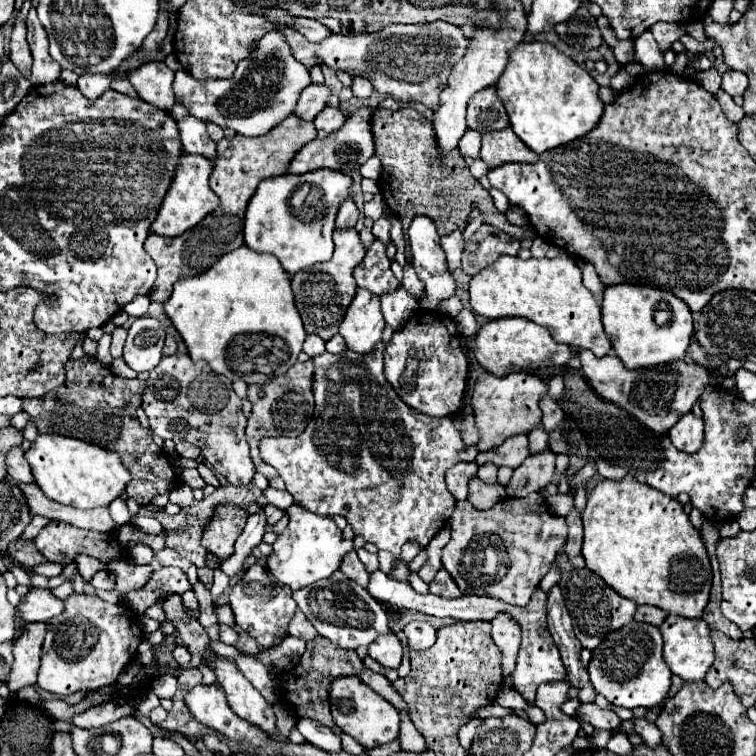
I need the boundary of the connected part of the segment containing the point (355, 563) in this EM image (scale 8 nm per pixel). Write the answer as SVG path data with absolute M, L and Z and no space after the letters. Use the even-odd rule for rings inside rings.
M355 550L349 552L349 556L345 556L345 560L343 560L343 564L341 564L341 572L343 572L349 580L357 582L361 588L367 588L367 586L369 586L369 572L367 572L367 568L363 566L363 562L357 558Z

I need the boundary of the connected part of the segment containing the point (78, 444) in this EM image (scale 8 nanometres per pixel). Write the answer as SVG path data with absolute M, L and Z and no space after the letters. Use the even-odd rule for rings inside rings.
M39 434L25 452L25 460L31 466L35 484L45 492L47 498L75 508L109 506L115 498L121 496L127 482L131 480L129 470L121 464L117 452L69 436Z

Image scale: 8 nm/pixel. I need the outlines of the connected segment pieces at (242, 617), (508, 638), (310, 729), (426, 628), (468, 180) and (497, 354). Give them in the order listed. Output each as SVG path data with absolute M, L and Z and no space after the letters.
M259 564L247 568L243 578L231 588L229 606L235 614L235 624L241 630L245 630L249 636L253 636L263 648L271 648L283 638L287 638L289 620L297 610L297 604L293 604L293 598L291 598L291 588L279 586L273 580L273 576L269 576L269 570Z
M495 616L491 624L491 636L503 654L503 676L507 676L515 668L515 658L521 646L521 628L517 628L517 620L509 620L507 616Z
M301 720L301 734L307 742L311 742L313 746L317 746L325 752L341 750L339 736L335 736L329 728L325 728L323 724L317 724L315 720Z
M411 622L403 628L403 632L407 634L409 646L413 650L427 650L429 646L435 644L435 628L429 622Z
M407 106L405 110L401 108L401 110L395 110L395 112L377 108L373 112L373 118L371 118L371 132L373 132L373 142L375 142L375 156L381 160L381 166L383 166L383 172L379 176L379 188L381 188L383 200L395 212L395 216L401 220L401 224L405 228L411 224L413 216L425 214L431 220L435 220L437 230L439 230L439 236L447 236L453 230L465 226L465 220L469 216L467 206L471 210L471 206L475 202L481 204L481 200L489 200L491 198L489 192L485 192L483 186L471 176L471 172L469 172L463 156L459 154L459 150L453 150L451 152L451 164L449 166L447 164L441 164L437 160L437 146L435 146L433 126L415 108Z
M507 317L489 320L481 326L475 338L477 362L495 376L511 372L531 372L545 366L565 366L571 360L571 346L555 342L545 327L533 324L523 317Z

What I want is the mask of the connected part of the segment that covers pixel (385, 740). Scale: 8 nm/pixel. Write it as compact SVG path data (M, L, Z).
M357 676L339 678L331 688L331 714L335 724L349 736L353 736L363 748L375 748L393 742L399 736L401 716L399 710L393 708L383 696L375 694L363 680Z

